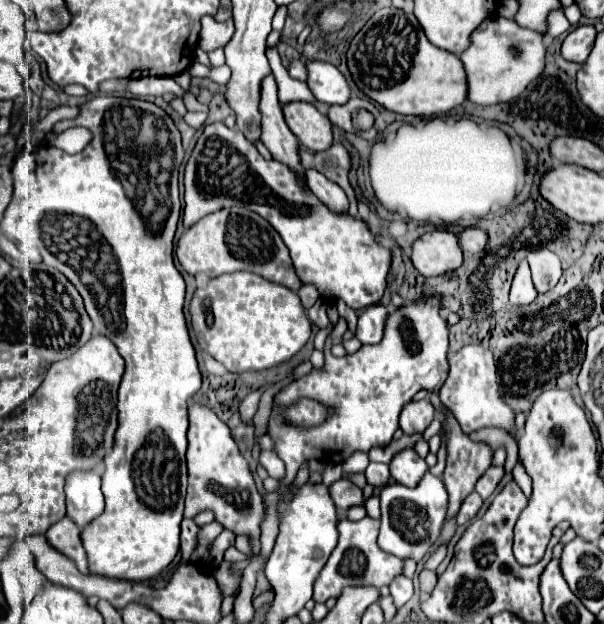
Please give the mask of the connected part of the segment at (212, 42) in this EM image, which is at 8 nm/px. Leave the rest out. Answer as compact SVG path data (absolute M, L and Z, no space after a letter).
M203 16L201 19L200 40L198 46L204 52L212 52L216 48L222 48L228 44L228 40L232 38L234 32L234 22L226 20L222 24L218 24L211 16Z

